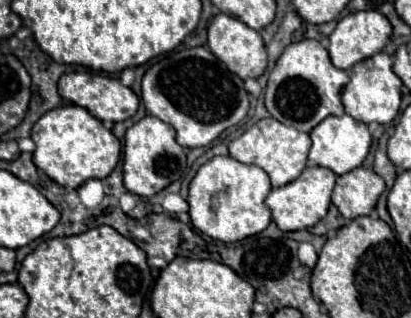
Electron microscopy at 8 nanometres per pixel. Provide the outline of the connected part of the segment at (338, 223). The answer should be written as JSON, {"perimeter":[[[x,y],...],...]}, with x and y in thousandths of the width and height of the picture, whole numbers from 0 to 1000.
{"perimeter":[[[805,648],[800,667],[796,667],[796,679],[791,679],[786,692],[776,692],[776,698],[757,717],[757,730],[791,742],[791,736],[810,736],[810,730],[825,723],[835,704],[839,704],[839,686],[825,673],[825,660],[820,660],[815,648]]]}

